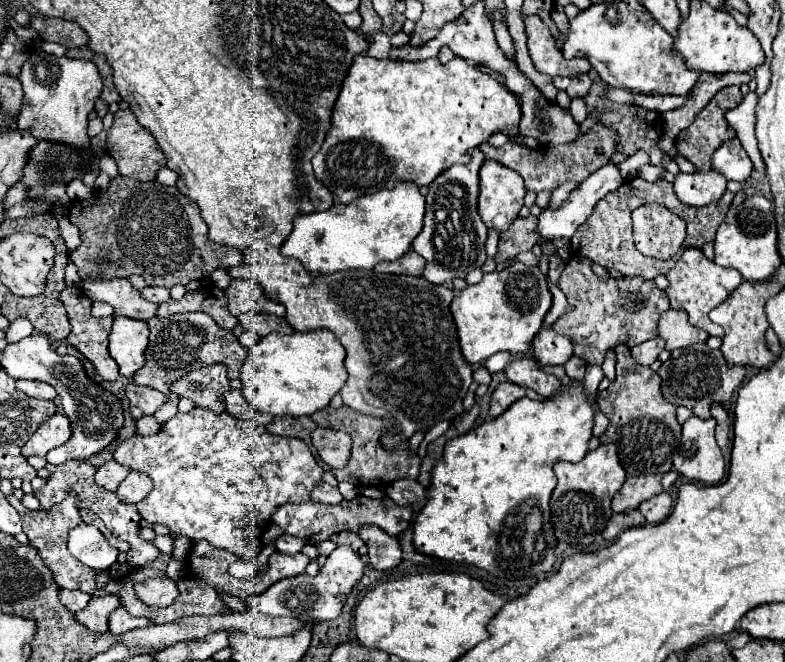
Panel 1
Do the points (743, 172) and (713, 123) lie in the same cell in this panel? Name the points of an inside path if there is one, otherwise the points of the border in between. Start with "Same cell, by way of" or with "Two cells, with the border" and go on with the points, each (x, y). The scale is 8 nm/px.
Two cells, with the border (712, 169), (712, 156), (714, 152), (724, 142), (736, 137)

